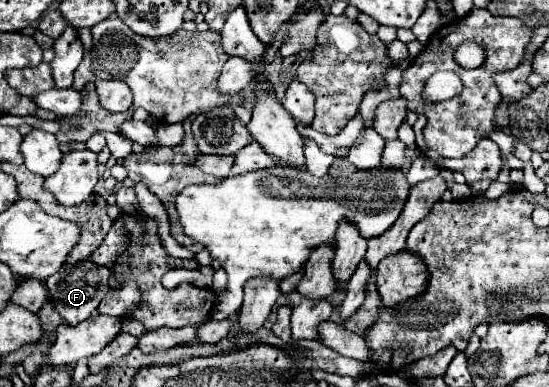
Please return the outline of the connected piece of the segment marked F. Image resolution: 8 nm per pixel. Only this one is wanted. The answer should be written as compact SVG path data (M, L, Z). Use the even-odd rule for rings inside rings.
M79 261L73 265L71 263L63 265L63 269L59 273L55 273L47 279L47 289L51 295L53 307L69 325L75 327L77 323L87 319L99 307L101 299L109 291L109 285L107 285L109 275L111 275L111 271L107 267L99 267L93 261Z

